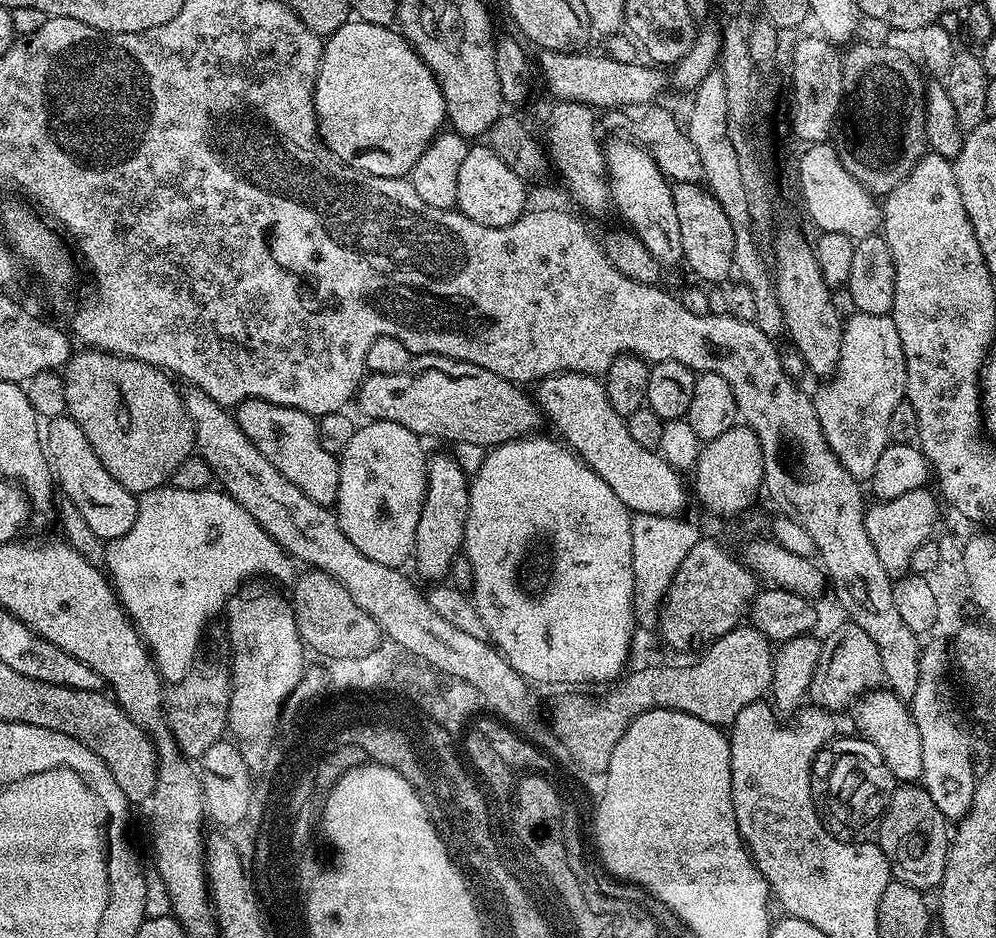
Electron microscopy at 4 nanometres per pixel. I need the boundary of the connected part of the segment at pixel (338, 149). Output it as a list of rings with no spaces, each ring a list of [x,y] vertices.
[[[352,18],[327,37],[323,46],[316,79],[316,125],[320,127],[320,139],[343,164],[349,164],[351,168],[375,176],[407,177],[441,131],[440,123],[445,123],[448,115],[448,103],[436,75],[412,49],[412,43],[392,26],[383,28]]]

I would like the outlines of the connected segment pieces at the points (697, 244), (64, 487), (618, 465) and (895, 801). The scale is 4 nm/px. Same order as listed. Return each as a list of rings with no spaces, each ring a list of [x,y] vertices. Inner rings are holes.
[[[681,180],[679,182],[672,184],[672,197],[674,198],[674,211],[678,213],[678,234],[682,238],[682,250],[684,251],[684,255],[682,257],[683,263],[688,263],[690,267],[692,267],[692,272],[696,276],[701,276],[704,281],[709,285],[716,286],[719,285],[722,281],[727,278],[728,275],[733,275],[734,265],[736,259],[734,258],[734,226],[730,222],[730,218],[726,218],[726,210],[722,210],[722,206],[718,202],[718,198],[714,198],[712,193],[708,190],[707,187],[703,183],[699,184],[691,184],[690,182],[686,182],[685,180]]]
[[[54,416],[47,421],[46,435],[42,443],[46,449],[46,455],[50,461],[50,467],[54,473],[63,495],[77,507],[78,513],[89,524],[97,541],[111,542],[124,536],[134,526],[138,500],[135,495],[116,481],[102,466],[94,446],[86,438],[82,426],[71,416]],[[48,424],[48,428],[47,428]]]
[[[558,372],[555,376],[544,377],[543,380],[539,381],[539,383],[535,385],[535,388],[536,392],[534,391],[534,399],[536,403],[539,404],[541,409],[543,409],[543,411],[546,413],[547,419],[548,416],[550,419],[552,419],[553,426],[556,427],[562,435],[564,435],[564,437],[562,437],[563,443],[567,445],[567,447],[571,448],[572,451],[575,452],[576,455],[579,456],[589,468],[592,468],[599,474],[599,476],[603,478],[610,488],[614,490],[614,494],[618,494],[620,501],[622,501],[622,503],[624,503],[629,510],[631,510],[633,513],[645,512],[646,514],[658,514],[659,516],[674,517],[679,517],[681,513],[683,513],[680,511],[682,511],[683,508],[687,506],[688,496],[690,500],[689,489],[688,492],[686,489],[684,489],[684,480],[682,477],[680,477],[683,475],[681,475],[677,469],[673,468],[672,465],[660,455],[659,451],[652,451],[644,446],[640,446],[638,442],[634,442],[634,439],[632,439],[630,436],[630,430],[627,429],[625,424],[625,417],[619,416],[619,414],[614,410],[614,406],[608,397],[607,387],[605,387],[605,385],[601,383],[597,377],[588,376],[585,372]]]
[[[904,782],[899,787],[900,789],[896,793],[888,796],[888,809],[884,811],[884,817],[880,820],[878,847],[888,859],[891,875],[895,879],[921,890],[939,889],[940,883],[944,880],[944,867],[948,861],[949,825],[946,823],[944,815],[938,810],[938,806],[934,806],[934,798],[930,798],[930,794],[923,786],[916,782]]]

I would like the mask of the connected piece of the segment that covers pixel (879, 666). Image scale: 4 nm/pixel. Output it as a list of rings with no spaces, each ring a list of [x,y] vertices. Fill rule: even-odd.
[[[843,622],[828,637],[823,637],[818,666],[814,670],[809,697],[817,700],[829,713],[837,714],[849,707],[861,694],[876,690],[885,683],[882,658],[878,654],[878,646],[874,646],[874,638],[862,630],[862,626],[851,622]]]

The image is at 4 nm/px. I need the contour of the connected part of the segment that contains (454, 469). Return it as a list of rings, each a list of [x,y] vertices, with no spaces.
[[[436,456],[428,460],[428,486],[424,489],[424,505],[418,518],[416,531],[416,546],[414,549],[414,564],[420,567],[420,572],[428,582],[440,582],[447,577],[452,560],[462,552],[464,546],[464,531],[468,517],[468,494],[470,491],[470,476],[460,469],[460,464],[452,456]]]

